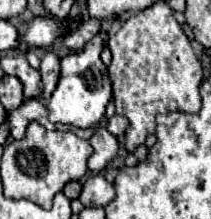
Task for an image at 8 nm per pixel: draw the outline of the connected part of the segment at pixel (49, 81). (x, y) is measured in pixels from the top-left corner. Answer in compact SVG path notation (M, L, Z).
M48 49L42 57L42 65L40 65L40 73L42 73L42 83L44 83L44 91L42 97L48 99L48 95L56 89L56 83L60 79L60 57Z

